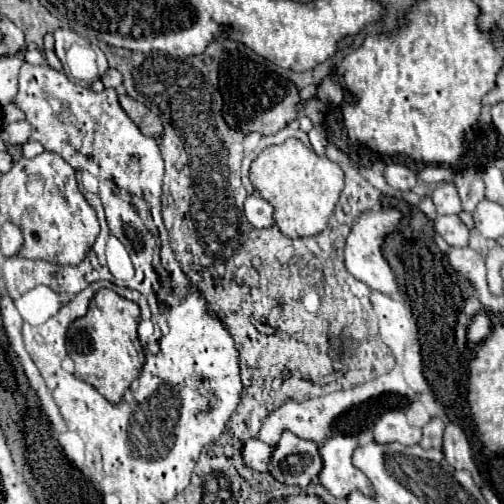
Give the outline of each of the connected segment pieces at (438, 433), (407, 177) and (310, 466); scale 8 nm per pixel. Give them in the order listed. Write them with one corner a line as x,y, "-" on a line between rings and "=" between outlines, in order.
438,417
430,419
430,423
426,423
426,425
422,427
424,437
422,437
420,445
422,445
424,449
430,449
430,447
440,449
440,447
442,447
442,431
444,431
444,421
438,419
=
390,163
390,165
386,167
386,181
388,181
388,185
392,185
394,189
412,191
412,187
416,185
416,171
408,169
406,165
=
284,431
280,443
272,451
270,473
276,481
286,485
306,487
316,479
322,469
322,459
318,455
318,445

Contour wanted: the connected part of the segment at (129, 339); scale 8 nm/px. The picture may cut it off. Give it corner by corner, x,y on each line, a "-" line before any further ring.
102,289
94,295
86,317
76,319
68,329
68,355
74,361
74,373
84,383
92,385
100,395
104,395
112,405
118,405
132,385
138,379
146,355
138,339
140,307
134,301
120,297
110,289

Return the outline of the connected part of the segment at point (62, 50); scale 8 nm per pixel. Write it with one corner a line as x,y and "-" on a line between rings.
56,29
56,31
54,31
54,39
56,39
56,57
62,61
64,73
68,75
70,81
78,81
78,79
74,79
72,73
70,73
70,67
68,67
68,63
66,63
66,51
70,49
72,43
80,43
80,45
90,45
90,43
88,43
86,39
82,39
80,35
76,35
74,31
70,31
70,29

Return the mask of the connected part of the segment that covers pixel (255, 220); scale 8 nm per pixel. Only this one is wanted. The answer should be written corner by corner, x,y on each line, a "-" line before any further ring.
258,193
248,195
244,201
244,215
246,215
248,223
256,229
264,229
264,227
274,225
272,211
274,211
272,205
266,199
262,199

